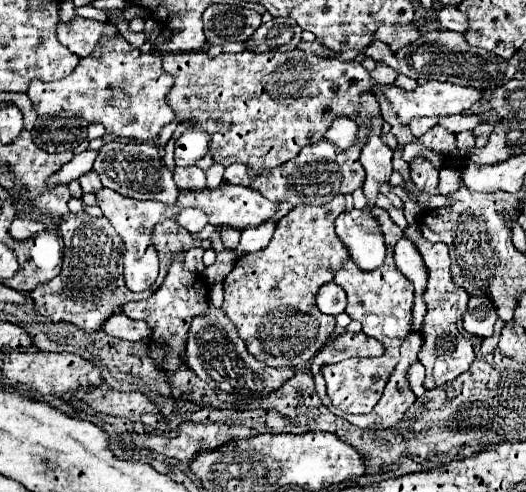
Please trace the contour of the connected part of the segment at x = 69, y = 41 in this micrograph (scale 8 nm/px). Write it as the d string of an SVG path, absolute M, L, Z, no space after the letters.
M75 17L71 23L59 23L57 29L59 41L79 57L89 57L103 37L115 35L119 35L119 29L113 23L99 23L83 17Z

